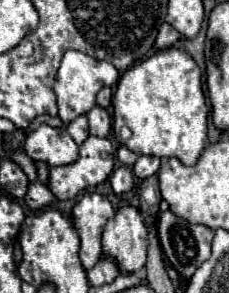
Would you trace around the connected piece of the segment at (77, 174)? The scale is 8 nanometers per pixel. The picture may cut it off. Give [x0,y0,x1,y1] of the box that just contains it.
[50,137,114,199]

